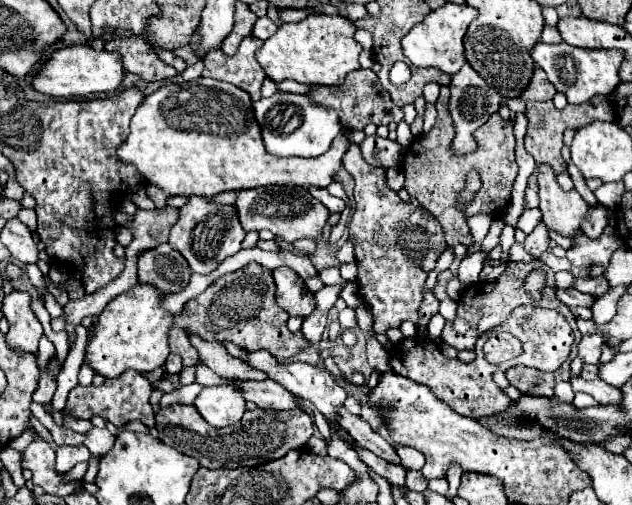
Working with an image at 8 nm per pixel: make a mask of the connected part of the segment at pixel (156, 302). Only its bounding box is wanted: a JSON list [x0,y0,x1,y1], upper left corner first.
[84,284,174,378]

